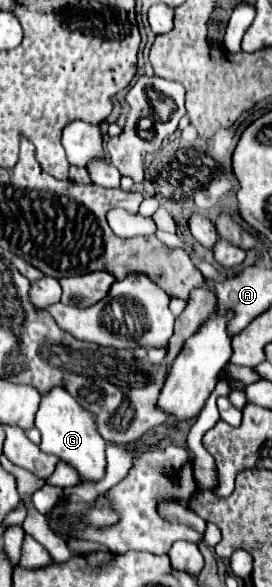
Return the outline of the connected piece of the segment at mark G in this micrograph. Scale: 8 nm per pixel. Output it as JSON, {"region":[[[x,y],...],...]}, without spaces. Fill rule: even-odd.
{"region":[[[55,388],[41,398],[35,428],[41,432],[41,452],[57,456],[61,462],[69,464],[81,478],[81,482],[99,482],[105,474],[105,440],[95,430],[93,418],[85,412],[75,398],[65,388]]]}

